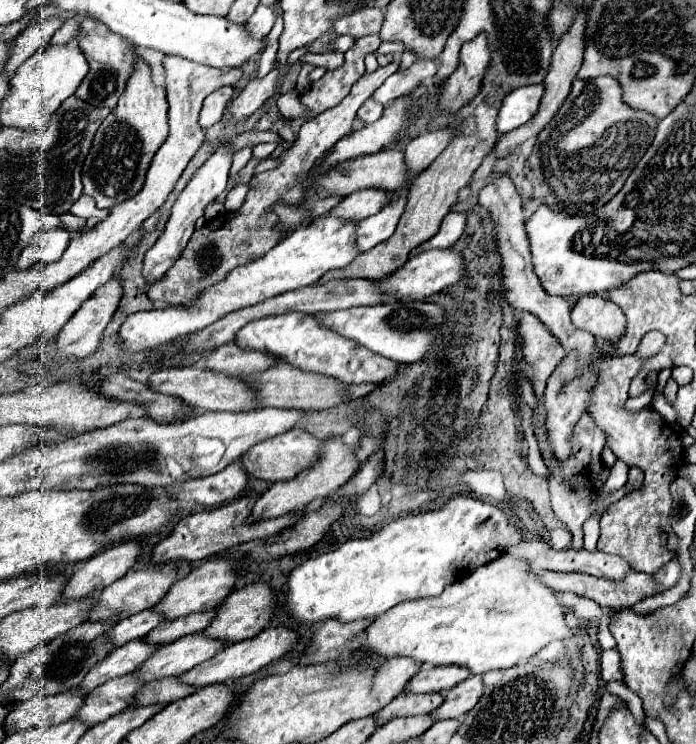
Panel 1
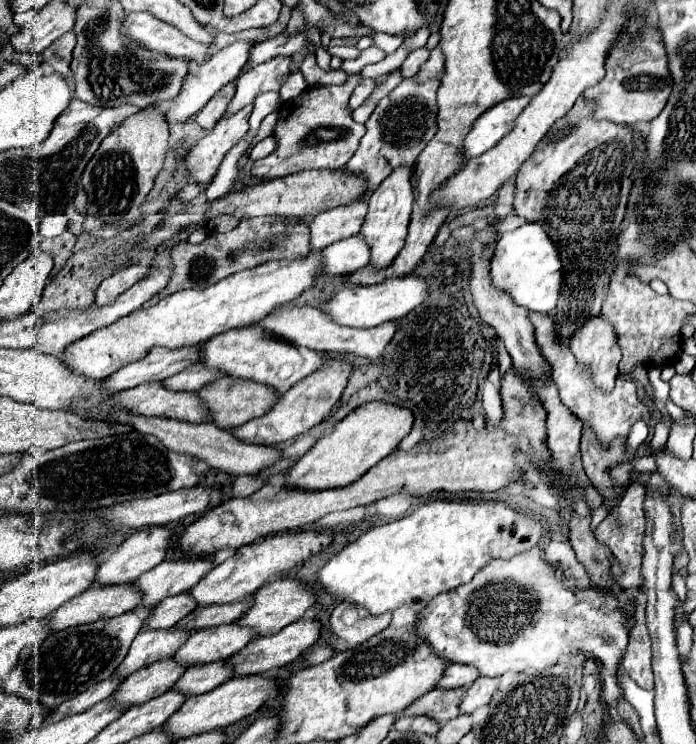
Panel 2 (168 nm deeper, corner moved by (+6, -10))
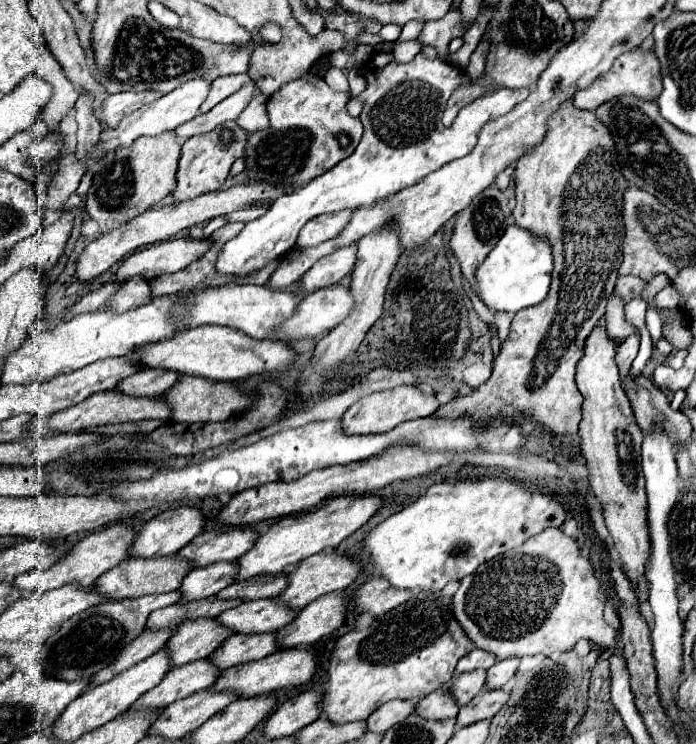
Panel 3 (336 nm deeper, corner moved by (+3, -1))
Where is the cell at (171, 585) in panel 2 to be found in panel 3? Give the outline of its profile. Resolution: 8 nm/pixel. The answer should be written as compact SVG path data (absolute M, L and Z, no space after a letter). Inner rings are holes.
M224 529L224 531L208 531L194 537L186 547L182 547L176 557L188 561L192 569L208 567L218 561L236 561L244 551L252 547L258 533L252 529Z

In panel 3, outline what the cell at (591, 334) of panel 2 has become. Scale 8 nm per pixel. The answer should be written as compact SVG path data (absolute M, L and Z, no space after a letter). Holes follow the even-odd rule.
M594 327L586 339L584 355L576 365L576 385L584 397L580 437L582 437L582 451L584 451L584 457L588 463L588 471L590 471L590 487L592 487L596 499L602 503L602 515L604 515L606 527L614 539L614 547L618 549L622 567L624 567L626 575L638 583L638 589L640 589L644 583L644 559L648 559L646 491L644 491L644 475L642 475L642 463L640 463L640 445L642 445L644 433L640 431L636 419L634 419L630 401L620 387L614 355L616 355L616 343L612 339L608 339L608 333L604 331L604 327Z

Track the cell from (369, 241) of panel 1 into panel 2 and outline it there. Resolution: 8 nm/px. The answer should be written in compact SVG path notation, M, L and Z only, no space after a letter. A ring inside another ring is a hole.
M359 234L353 238L339 240L323 250L323 274L331 278L353 274L367 262L369 262L369 246Z

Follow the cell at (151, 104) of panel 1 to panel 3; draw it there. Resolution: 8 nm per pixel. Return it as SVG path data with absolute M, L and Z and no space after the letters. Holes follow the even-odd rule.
M164 131L156 137L140 137L130 147L118 147L116 151L106 153L98 161L98 171L94 173L92 187L86 195L86 213L98 221L104 233L144 213L174 191L178 157L180 145L174 131Z

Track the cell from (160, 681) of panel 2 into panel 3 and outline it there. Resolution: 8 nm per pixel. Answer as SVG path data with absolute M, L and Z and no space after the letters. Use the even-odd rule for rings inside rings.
M200 619L200 623L180 623L174 635L164 645L170 657L170 667L182 667L184 663L206 659L224 639L228 631L216 627L216 619Z

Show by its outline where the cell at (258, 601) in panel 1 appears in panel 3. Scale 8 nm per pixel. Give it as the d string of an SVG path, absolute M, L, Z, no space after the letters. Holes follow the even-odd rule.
M318 553L318 555L312 555L304 561L298 563L298 567L294 567L290 573L288 573L288 587L278 595L280 603L286 605L288 609L292 611L300 611L304 609L308 603L312 603L314 599L322 597L322 595L328 595L332 591L340 591L340 589L346 589L358 575L358 565L352 561L352 559L346 559L346 557L340 557L336 553L330 553L330 555L324 555L324 553Z

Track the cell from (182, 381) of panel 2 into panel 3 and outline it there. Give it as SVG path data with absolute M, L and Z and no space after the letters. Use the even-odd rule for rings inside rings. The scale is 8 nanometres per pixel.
M144 369L138 371L136 375L130 375L128 379L124 379L124 383L120 383L120 391L128 393L128 395L136 395L136 397L156 397L156 395L164 395L170 387L176 385L176 381L180 379L180 373L176 371L164 371L164 369Z

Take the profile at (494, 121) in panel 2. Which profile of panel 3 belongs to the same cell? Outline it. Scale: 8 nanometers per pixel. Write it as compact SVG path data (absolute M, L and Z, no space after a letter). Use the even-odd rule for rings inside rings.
M378 51L360 67L360 73L366 77L368 87L358 95L364 101L364 109L360 113L364 135L356 151L324 175L312 179L308 185L280 197L262 217L246 223L246 227L218 253L218 273L236 277L254 273L270 259L290 251L300 229L310 219L340 209L370 207L376 201L418 183L442 165L468 155L476 145L480 129L488 121L508 113L530 93L530 89L498 89L494 93L486 93L460 111L454 127L444 127L442 113L448 97L456 87L466 83L466 75L456 71L452 65L440 63L438 59L424 59L422 55L400 65L394 61L390 51Z

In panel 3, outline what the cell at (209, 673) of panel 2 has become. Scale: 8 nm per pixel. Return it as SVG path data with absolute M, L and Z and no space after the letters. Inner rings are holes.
M274 633L230 635L208 659L218 671L224 671L228 667L236 667L236 665L242 665L248 661L264 659L266 655L272 655L276 649L278 647L276 647Z

